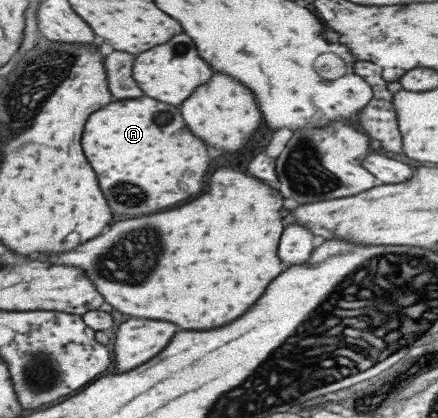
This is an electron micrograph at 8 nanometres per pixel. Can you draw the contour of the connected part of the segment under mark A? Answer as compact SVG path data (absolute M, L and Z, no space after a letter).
M136 98L136 100L118 100L102 106L100 110L92 112L84 124L82 132L82 152L92 166L100 190L110 206L112 214L126 214L126 216L142 216L150 212L158 212L162 208L180 204L204 188L204 178L210 166L210 158L206 152L206 146L194 138L180 114L178 108L160 104L152 98Z

